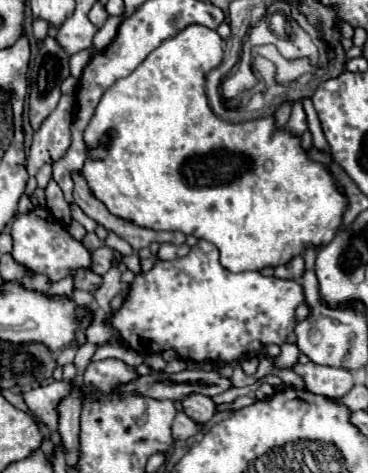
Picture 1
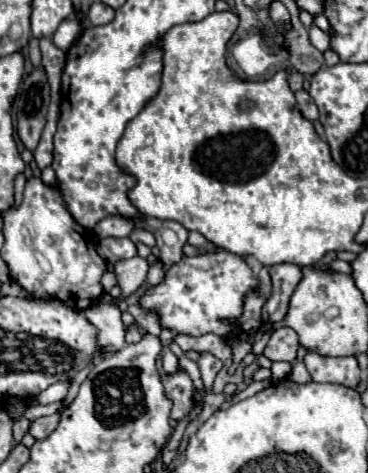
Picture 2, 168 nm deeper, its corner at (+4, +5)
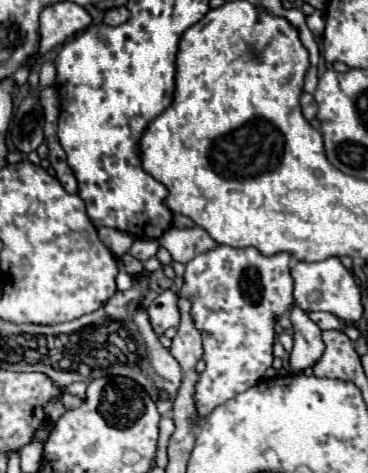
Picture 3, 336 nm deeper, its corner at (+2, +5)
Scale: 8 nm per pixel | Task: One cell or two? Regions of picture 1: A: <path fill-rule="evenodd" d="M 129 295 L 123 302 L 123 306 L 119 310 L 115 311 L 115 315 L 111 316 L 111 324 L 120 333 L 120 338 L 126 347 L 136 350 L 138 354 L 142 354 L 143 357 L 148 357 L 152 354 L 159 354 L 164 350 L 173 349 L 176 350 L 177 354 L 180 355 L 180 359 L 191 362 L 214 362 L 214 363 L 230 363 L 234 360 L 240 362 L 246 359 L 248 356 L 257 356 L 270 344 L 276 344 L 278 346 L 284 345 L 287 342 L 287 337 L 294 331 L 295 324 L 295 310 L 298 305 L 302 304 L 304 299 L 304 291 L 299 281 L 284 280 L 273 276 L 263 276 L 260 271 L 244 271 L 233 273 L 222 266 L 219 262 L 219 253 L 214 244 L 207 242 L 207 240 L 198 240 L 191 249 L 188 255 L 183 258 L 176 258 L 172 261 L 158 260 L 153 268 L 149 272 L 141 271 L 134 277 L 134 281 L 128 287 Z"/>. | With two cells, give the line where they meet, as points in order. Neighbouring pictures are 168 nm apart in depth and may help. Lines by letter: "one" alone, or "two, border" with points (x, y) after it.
A: one

